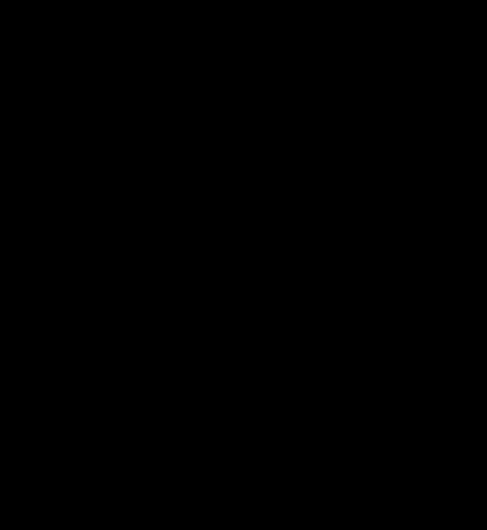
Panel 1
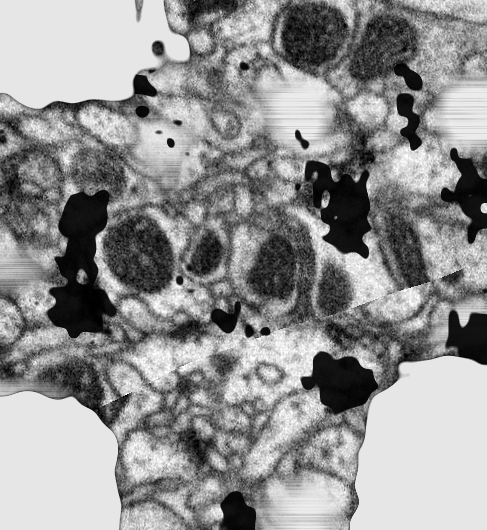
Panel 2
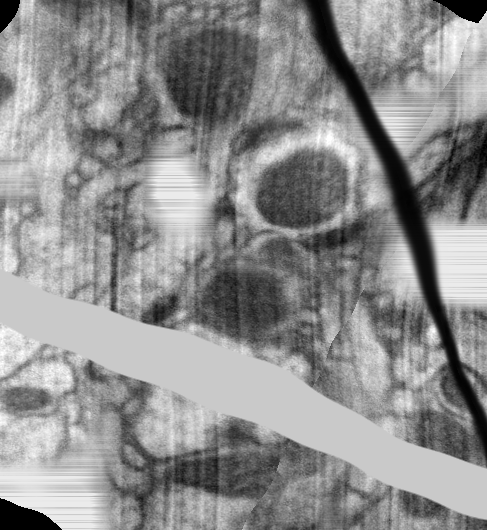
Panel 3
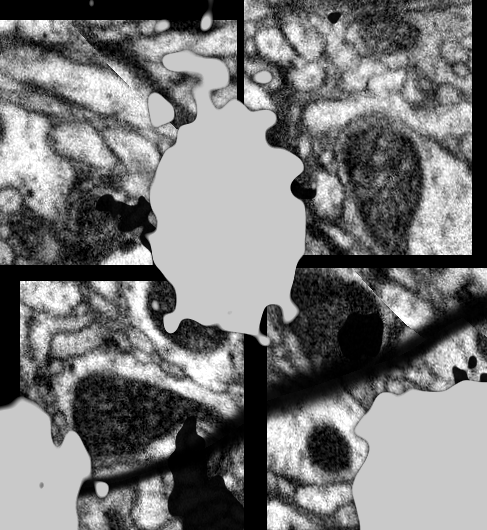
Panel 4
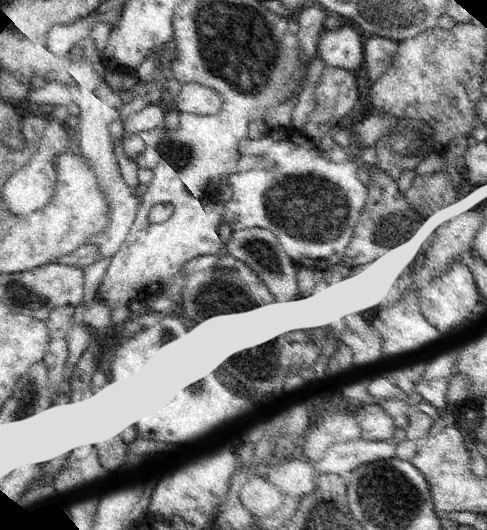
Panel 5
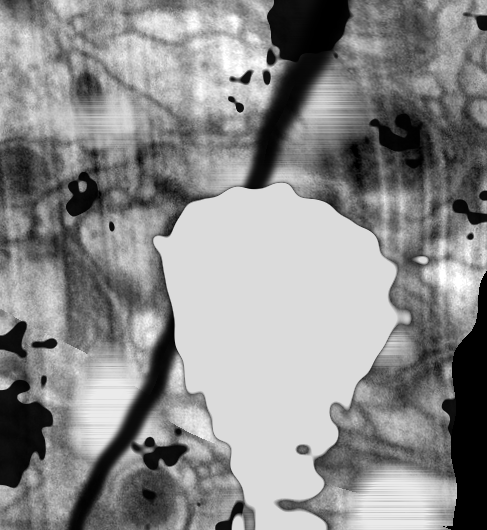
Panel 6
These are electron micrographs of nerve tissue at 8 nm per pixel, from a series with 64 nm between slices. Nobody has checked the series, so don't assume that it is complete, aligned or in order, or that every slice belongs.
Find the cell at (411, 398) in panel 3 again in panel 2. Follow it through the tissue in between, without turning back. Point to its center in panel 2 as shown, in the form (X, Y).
(368, 111)

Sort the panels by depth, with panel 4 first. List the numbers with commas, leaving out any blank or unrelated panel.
4, 6, 3, 5, 2

